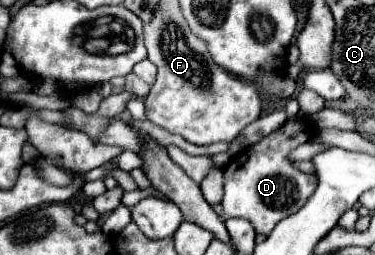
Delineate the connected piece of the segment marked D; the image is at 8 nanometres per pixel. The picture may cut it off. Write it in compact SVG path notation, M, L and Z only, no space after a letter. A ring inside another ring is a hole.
M311 120L285 122L279 130L271 132L259 144L237 154L223 168L223 178L225 178L225 194L221 200L223 220L231 216L247 218L253 222L259 234L267 236L279 220L283 220L289 214L295 214L313 194L317 182L313 180L313 174L299 172L293 166L293 162L281 154L291 154L291 150L295 150L299 144L307 140L313 140L313 136L315 136L315 124Z

